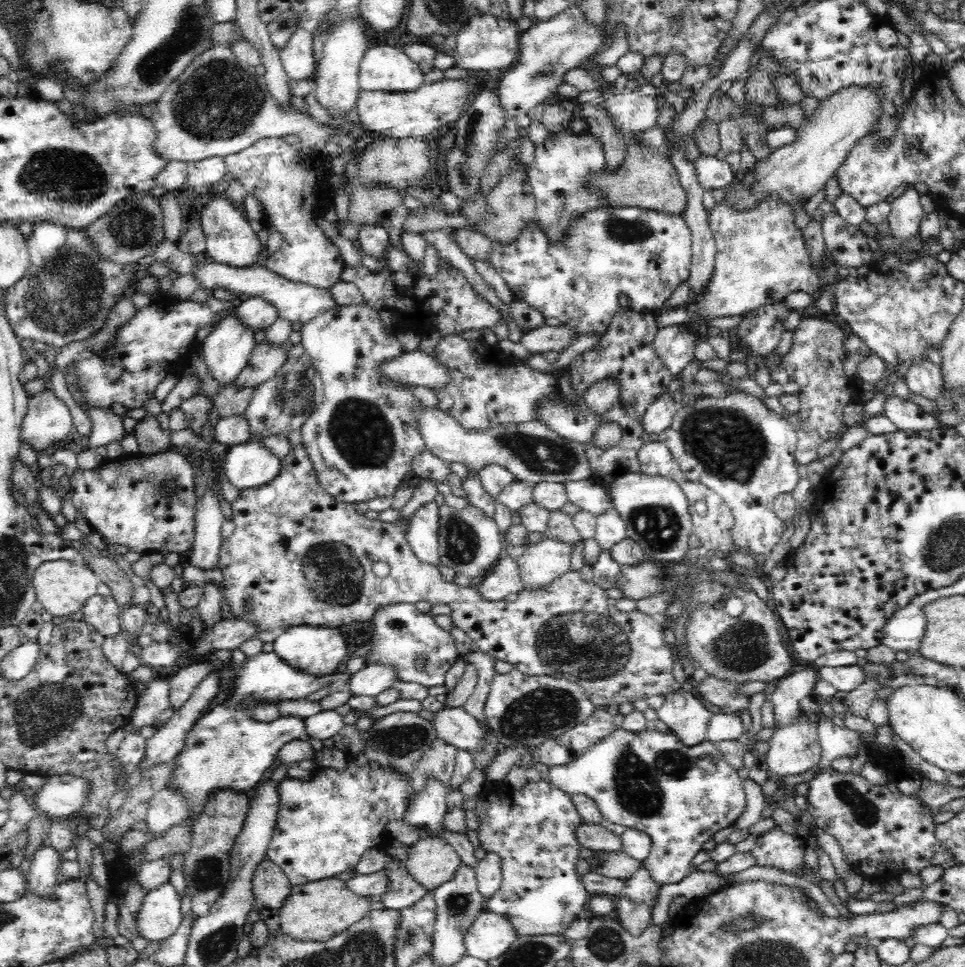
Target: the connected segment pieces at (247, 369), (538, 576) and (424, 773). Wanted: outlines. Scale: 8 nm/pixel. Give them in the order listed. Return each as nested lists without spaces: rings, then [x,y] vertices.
[[[266,340],[260,342],[248,360],[246,365],[237,376],[235,382],[240,387],[256,388],[269,378],[276,376],[278,371],[288,361],[289,345],[275,346]]]
[[[543,536],[542,541],[527,546],[524,555],[517,560],[523,589],[535,591],[572,568],[573,546],[570,543]]]
[[[438,738],[432,742],[430,750],[422,755],[422,759],[416,764],[414,771],[406,774],[413,791],[406,806],[412,804],[412,800],[424,792],[428,776],[434,776],[444,786],[449,789],[452,788],[450,787],[450,780],[454,774],[457,753],[456,747],[448,745]]]

